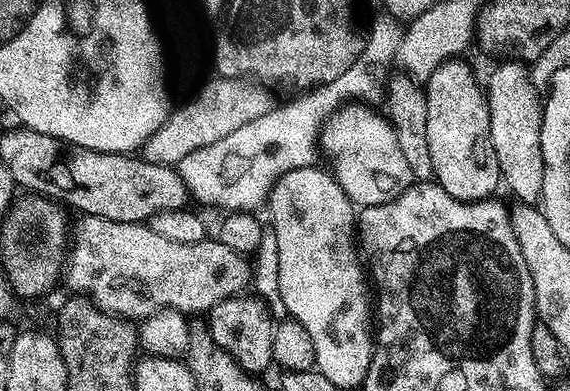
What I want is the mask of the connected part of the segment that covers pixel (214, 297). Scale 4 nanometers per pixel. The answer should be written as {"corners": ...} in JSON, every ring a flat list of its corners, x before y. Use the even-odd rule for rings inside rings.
{"corners":[[86,215,78,218,69,237,69,252,65,257,67,285,75,295,82,295,103,313,124,319,144,319,163,309,175,309,184,315,200,313,206,315,211,308,225,299,242,294,252,284,252,266,240,253,225,247,217,239,201,243,172,243,157,235,150,224,130,221,121,223,113,219,101,219]]}

